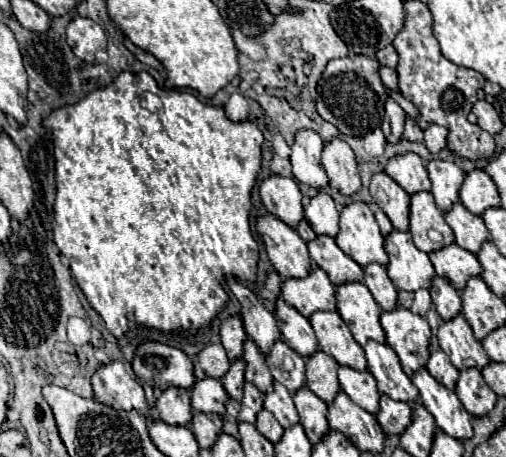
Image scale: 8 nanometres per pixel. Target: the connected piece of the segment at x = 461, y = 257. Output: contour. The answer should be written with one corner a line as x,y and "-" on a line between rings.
448,244
446,248
432,252
430,260
436,274
446,278
456,290
462,290
470,276
478,276
482,272
476,254
460,248
458,244

